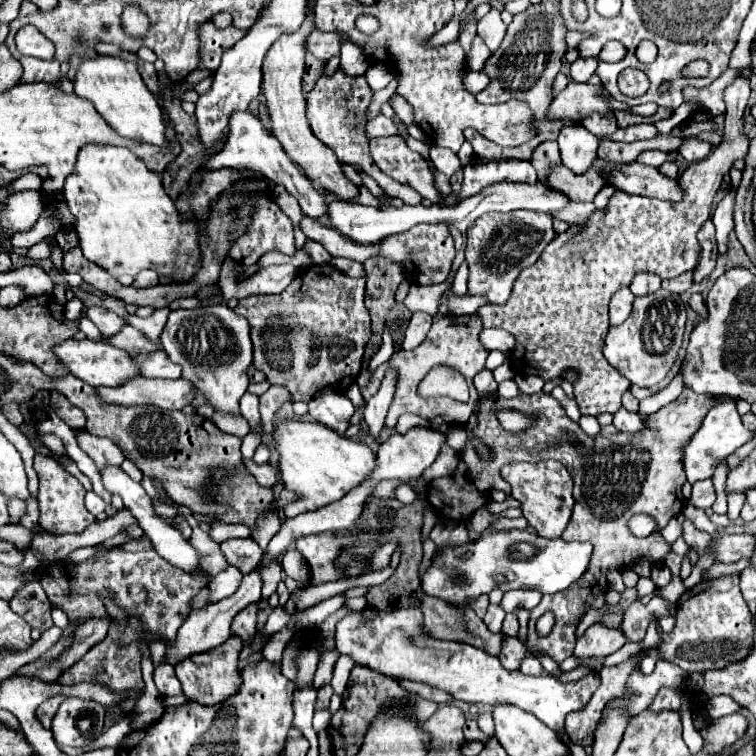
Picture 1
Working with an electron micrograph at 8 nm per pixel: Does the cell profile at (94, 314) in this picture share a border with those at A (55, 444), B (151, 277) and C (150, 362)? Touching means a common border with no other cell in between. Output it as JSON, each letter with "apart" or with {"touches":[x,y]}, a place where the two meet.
{"A":"apart","B":"apart","C":"apart"}

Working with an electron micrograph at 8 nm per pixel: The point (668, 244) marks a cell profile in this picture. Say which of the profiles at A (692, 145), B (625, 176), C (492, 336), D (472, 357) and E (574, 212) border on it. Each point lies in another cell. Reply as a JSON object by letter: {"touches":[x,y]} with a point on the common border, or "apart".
{"A":{"touches":[704,158]},"B":{"touches":[656,197]},"C":{"touches":[506,331]},"D":{"touches":[480,320]},"E":{"touches":[584,222]}}

